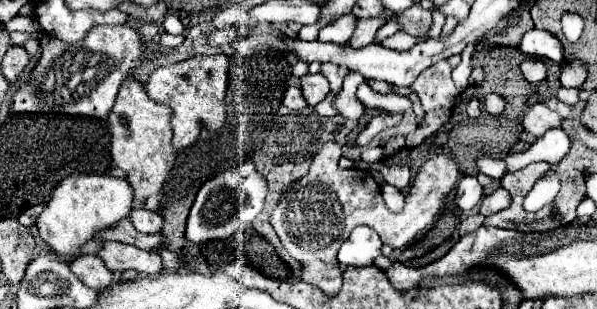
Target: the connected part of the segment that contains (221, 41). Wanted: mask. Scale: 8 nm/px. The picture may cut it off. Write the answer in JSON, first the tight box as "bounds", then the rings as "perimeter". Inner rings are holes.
{"bounds":[209,27,249,47],"perimeter":[[[229,27],[229,29],[221,29],[209,35],[209,43],[215,47],[223,47],[223,45],[231,45],[235,39],[239,37],[249,37],[249,29],[241,29],[241,27]]]}

